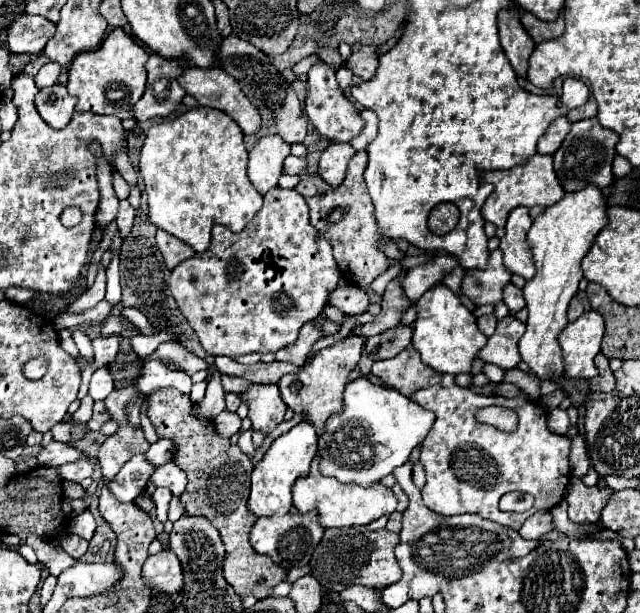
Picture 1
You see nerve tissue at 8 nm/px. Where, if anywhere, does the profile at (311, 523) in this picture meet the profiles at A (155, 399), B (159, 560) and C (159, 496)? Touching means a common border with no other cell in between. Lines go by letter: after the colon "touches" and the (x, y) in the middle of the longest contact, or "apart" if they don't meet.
A: touches (262, 553)
B: apart
C: apart

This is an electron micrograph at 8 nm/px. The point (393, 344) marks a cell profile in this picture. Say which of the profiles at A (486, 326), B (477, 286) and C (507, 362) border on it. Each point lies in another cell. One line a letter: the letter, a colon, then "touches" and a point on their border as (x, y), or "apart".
A: apart
B: apart
C: apart

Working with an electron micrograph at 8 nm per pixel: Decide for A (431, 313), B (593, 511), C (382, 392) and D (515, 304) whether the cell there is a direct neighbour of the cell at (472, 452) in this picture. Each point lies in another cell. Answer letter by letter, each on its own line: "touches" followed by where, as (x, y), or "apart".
A: touches (448, 373)
B: touches (566, 488)
C: touches (430, 412)
D: apart

